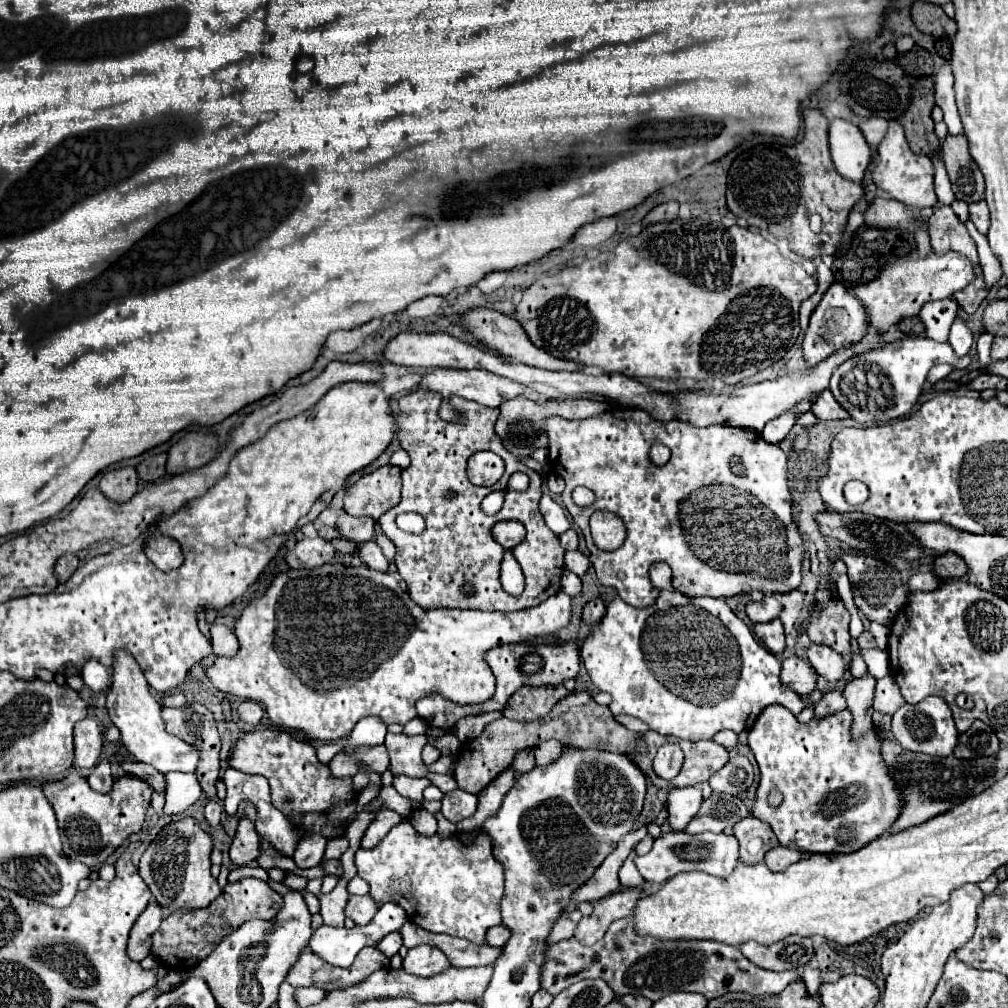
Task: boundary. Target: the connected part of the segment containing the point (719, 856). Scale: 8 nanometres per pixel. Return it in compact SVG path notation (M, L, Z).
M671 831L655 839L653 849L647 855L637 855L635 865L649 883L665 883L669 877L689 871L705 871L709 875L727 877L739 865L739 843L733 835L727 833L689 835L685 831Z

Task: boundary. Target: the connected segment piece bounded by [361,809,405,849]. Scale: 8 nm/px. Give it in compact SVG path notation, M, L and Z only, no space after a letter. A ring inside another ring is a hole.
M379 809L375 819L371 821L371 825L367 827L365 835L363 835L363 841L361 841L361 847L363 849L373 849L387 833L393 825L405 821L405 817L401 817L399 813L391 811L391 809Z

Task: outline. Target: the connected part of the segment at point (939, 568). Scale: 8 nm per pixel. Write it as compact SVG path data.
M947 553L947 555L939 555L935 559L935 575L941 581L951 581L951 579L961 579L967 573L967 563L963 563L963 559L959 559L959 555L955 553Z

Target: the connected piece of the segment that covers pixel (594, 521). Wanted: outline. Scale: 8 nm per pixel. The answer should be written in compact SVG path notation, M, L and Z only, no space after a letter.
M595 511L591 515L591 533L593 533L595 545L605 551L619 547L625 539L623 521L617 515L603 513L603 511Z

